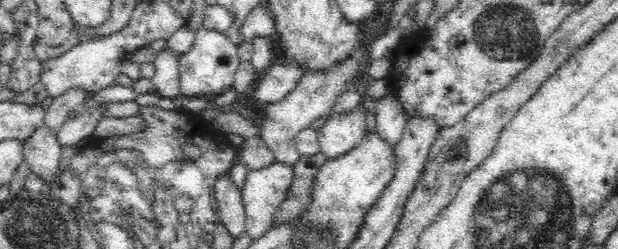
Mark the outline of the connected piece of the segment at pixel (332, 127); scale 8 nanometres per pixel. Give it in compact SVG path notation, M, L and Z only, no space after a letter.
M360 106L354 108L352 111L346 113L334 113L317 131L319 135L319 145L321 146L321 153L326 156L327 159L337 158L351 150L354 150L363 142L366 136L369 134L367 130L366 121L366 107Z

